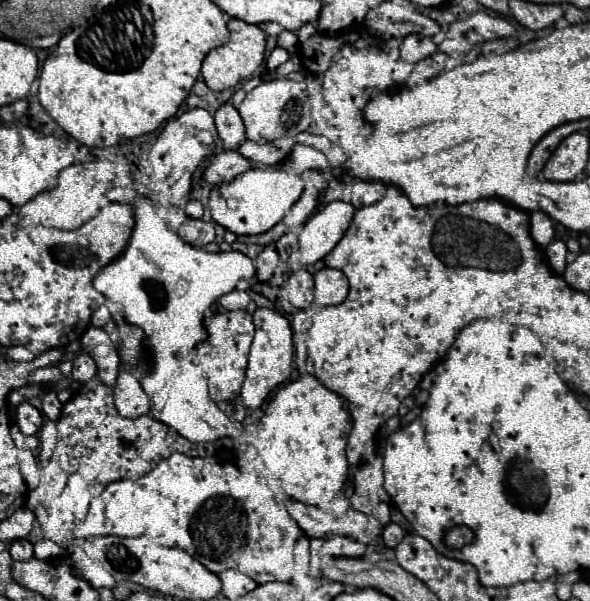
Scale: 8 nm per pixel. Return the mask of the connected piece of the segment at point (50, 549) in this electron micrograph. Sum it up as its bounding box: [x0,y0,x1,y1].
[34,540,64,560]

